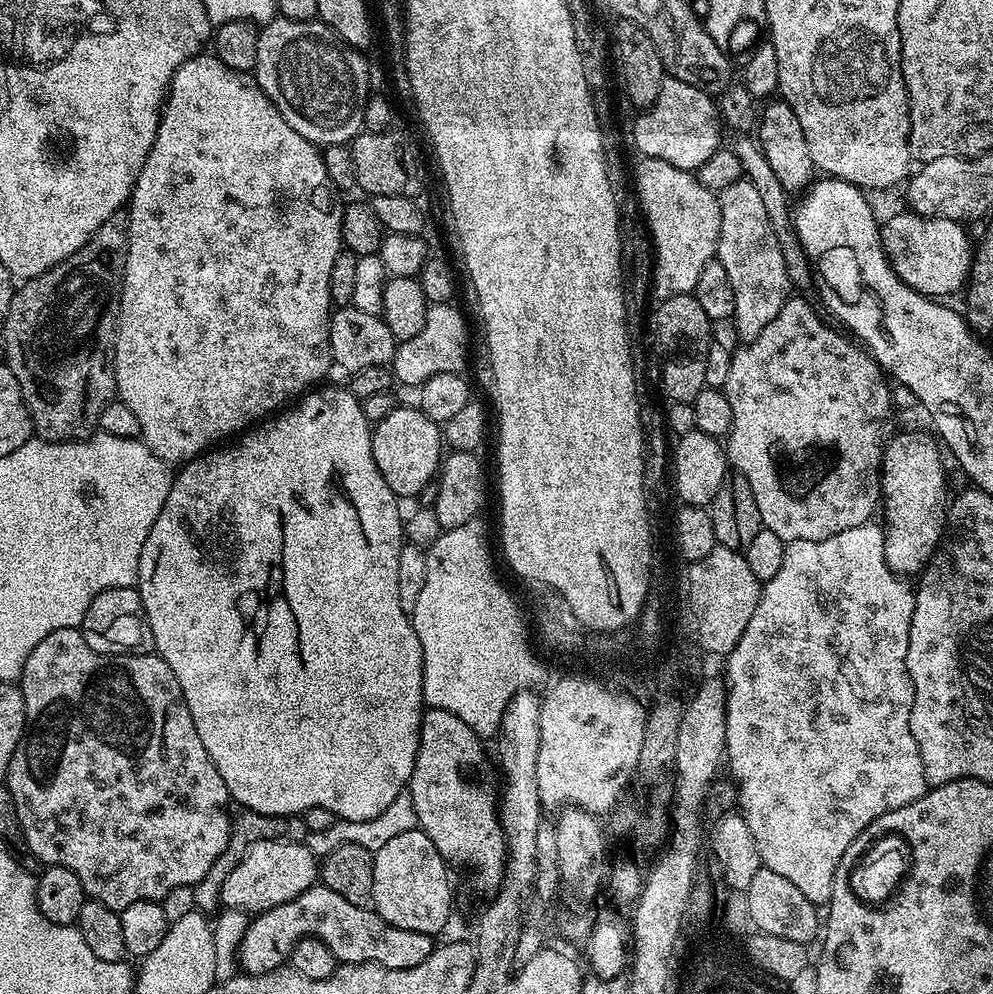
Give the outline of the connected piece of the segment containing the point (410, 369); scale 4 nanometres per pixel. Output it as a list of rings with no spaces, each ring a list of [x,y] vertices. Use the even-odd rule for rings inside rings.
[[[433,304],[426,314],[426,326],[422,326],[414,338],[399,341],[391,362],[393,377],[404,384],[419,386],[434,374],[463,373],[468,364],[468,324],[462,313],[452,304]]]

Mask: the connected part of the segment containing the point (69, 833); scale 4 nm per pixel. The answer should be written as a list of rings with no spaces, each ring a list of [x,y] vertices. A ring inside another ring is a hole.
[[[63,628],[54,630],[54,634],[46,634],[46,638],[34,646],[34,654],[26,658],[18,687],[24,696],[24,737],[12,755],[6,783],[10,794],[14,794],[14,806],[18,806],[18,822],[22,826],[24,840],[41,865],[65,868],[78,874],[78,882],[82,882],[87,899],[97,900],[117,910],[130,906],[130,902],[161,901],[178,886],[198,883],[228,845],[228,835],[232,833],[228,812],[230,797],[226,782],[222,782],[222,774],[218,774],[218,766],[212,764],[210,754],[206,754],[206,746],[202,746],[202,738],[198,738],[198,730],[194,730],[194,718],[190,718],[178,678],[174,678],[170,666],[166,666],[162,657],[155,654],[103,656],[88,645],[79,628]]]

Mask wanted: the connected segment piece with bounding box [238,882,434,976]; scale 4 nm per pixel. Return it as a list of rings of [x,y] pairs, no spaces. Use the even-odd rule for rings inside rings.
[[[317,882],[298,898],[282,902],[270,910],[253,915],[240,943],[238,964],[249,976],[261,976],[275,968],[285,967],[294,946],[303,936],[320,940],[340,964],[377,964],[390,970],[410,970],[430,958],[433,937],[418,930],[390,926],[371,907],[354,906],[342,894],[334,894],[324,883]]]

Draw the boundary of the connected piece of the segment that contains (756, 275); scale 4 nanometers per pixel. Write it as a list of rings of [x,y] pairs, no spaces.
[[[741,179],[726,186],[718,194],[720,202],[720,237],[716,256],[726,266],[726,278],[734,286],[734,314],[736,332],[741,341],[758,338],[766,325],[774,319],[774,314],[782,310],[784,301],[789,299],[790,281],[786,274],[786,262],[774,238],[774,230],[768,221],[768,211],[751,180]]]

